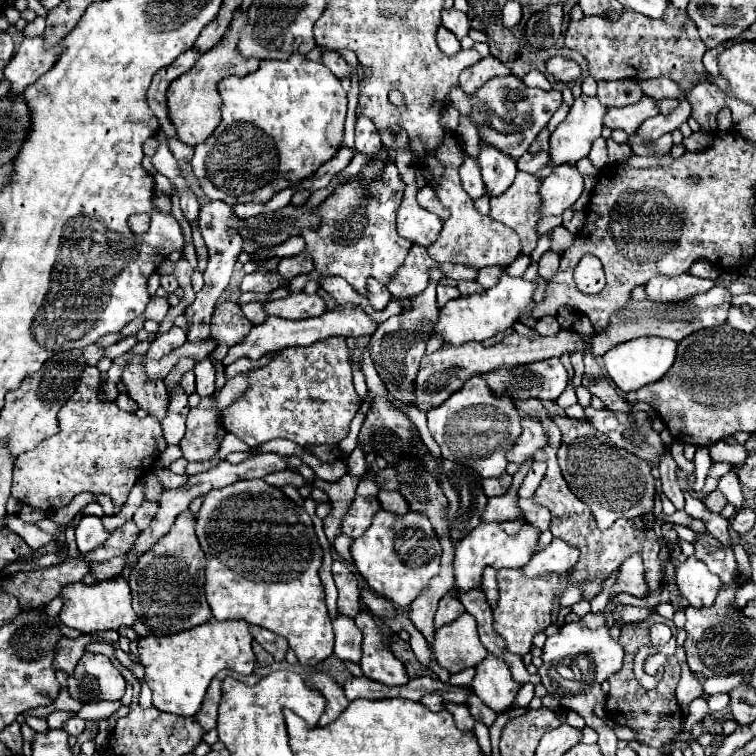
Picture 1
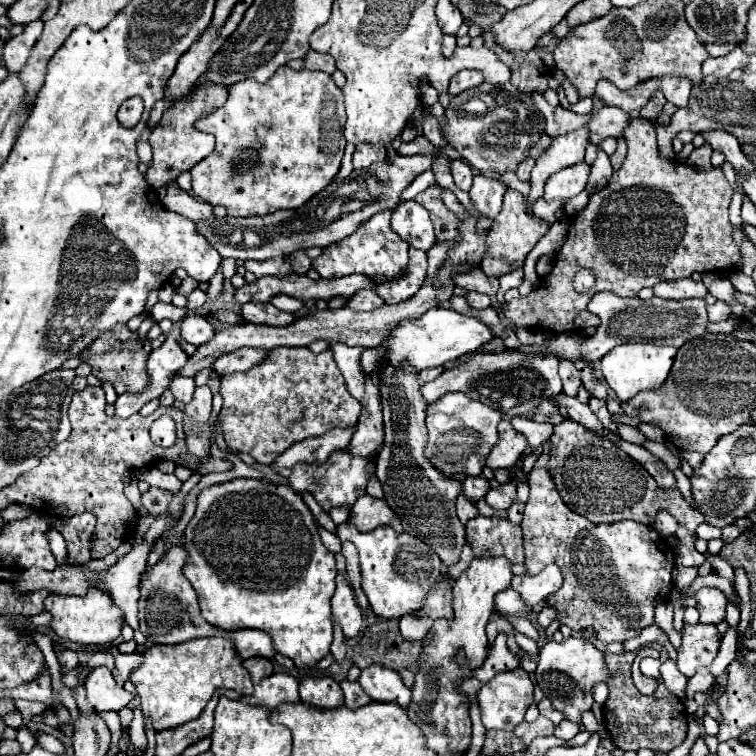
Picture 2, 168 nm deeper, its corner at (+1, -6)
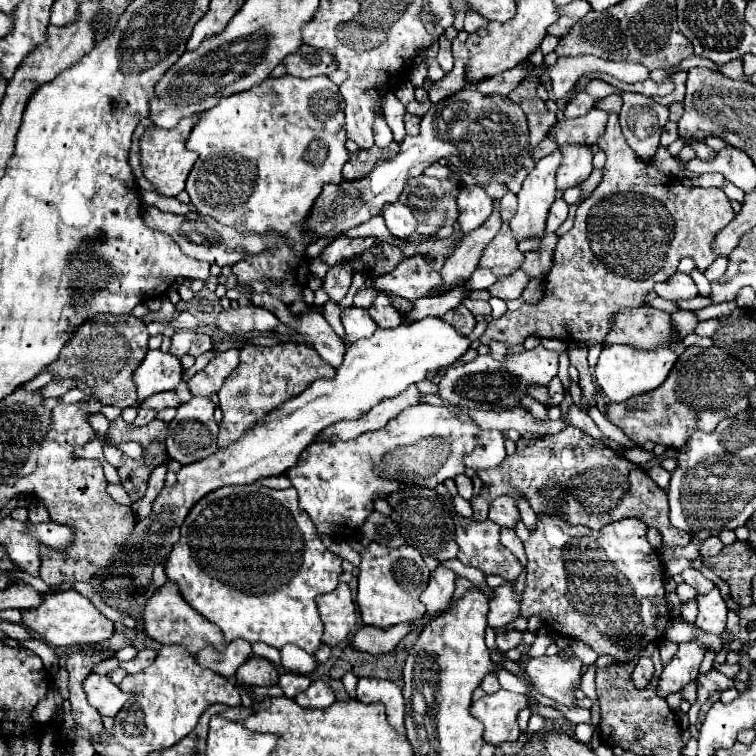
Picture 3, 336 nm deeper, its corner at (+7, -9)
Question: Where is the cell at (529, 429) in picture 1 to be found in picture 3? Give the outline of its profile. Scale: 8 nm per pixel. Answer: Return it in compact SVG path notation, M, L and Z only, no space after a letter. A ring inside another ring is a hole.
M480 431L476 449L464 461L466 467L476 469L476 471L498 467L502 463L502 459L506 459L504 443L506 443L506 439L504 439L502 431Z

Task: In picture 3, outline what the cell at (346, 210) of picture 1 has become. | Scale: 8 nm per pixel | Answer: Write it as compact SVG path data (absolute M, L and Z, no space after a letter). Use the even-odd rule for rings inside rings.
M336 263L334 267L330 267L330 271L324 277L322 289L328 293L328 297L332 301L342 301L342 297L348 293L350 283L352 283L352 275L354 269L348 263Z

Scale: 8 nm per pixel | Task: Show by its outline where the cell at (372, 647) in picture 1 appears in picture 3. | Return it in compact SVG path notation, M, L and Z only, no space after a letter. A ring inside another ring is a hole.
M358 679L356 695L362 703L384 703L388 723L404 735L404 697L396 683L386 679Z

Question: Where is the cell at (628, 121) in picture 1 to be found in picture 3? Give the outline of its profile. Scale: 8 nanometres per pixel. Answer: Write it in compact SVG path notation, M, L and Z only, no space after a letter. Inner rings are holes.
M592 109L584 117L576 119L564 119L556 123L556 143L566 145L596 145L602 137L602 131L606 129L608 111L604 109Z

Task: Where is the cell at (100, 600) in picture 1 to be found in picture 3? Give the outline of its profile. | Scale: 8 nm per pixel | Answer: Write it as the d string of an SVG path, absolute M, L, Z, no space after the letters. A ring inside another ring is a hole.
M58 591L58 593L44 593L44 599L38 607L22 611L22 625L26 625L32 633L38 633L48 645L98 645L112 637L114 623L106 619L84 595L78 591Z

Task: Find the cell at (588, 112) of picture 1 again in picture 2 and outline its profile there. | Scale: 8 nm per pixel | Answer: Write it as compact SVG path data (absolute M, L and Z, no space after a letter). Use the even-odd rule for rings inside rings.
M578 128L572 134L564 134L554 138L552 146L536 160L530 178L530 194L528 204L534 204L538 198L544 196L546 180L562 168L578 164L584 160L584 150L588 146L588 128Z

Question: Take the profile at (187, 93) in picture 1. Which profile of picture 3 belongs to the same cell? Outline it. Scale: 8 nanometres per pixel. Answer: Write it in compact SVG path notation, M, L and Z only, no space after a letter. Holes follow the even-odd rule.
M190 115L186 119L180 119L180 123L174 129L158 129L158 127L148 127L146 133L140 139L140 153L142 153L142 169L144 177L162 193L168 197L176 197L186 183L186 177L196 163L198 155L194 151L188 151L184 147L184 141L188 139L192 127L200 121L200 115Z

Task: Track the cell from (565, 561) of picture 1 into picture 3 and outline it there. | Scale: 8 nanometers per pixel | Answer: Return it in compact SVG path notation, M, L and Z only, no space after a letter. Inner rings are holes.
M514 585L496 587L496 597L490 601L488 625L500 629L506 627L508 623L514 623L518 615L520 615L520 601L516 599Z

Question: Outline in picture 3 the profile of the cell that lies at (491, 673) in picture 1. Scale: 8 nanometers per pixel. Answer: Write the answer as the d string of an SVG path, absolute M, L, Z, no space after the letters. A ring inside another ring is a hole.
M500 689L494 695L484 695L482 699L474 701L470 713L484 725L484 741L498 745L502 741L518 739L520 729L516 717L518 711L526 707L528 707L526 695Z

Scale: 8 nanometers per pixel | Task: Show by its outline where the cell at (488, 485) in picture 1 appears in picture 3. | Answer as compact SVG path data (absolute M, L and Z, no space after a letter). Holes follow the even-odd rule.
M500 495L490 505L490 521L498 523L500 527L514 527L518 515L518 509L514 505L514 499L510 495Z

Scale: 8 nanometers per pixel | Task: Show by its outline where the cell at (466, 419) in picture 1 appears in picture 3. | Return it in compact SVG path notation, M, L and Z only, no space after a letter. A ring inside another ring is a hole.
M414 405L402 411L386 427L362 433L352 441L330 439L312 443L302 451L296 467L286 471L292 487L298 491L300 507L310 515L316 529L330 537L354 537L354 531L372 511L372 501L384 497L396 485L382 483L382 477L400 483L436 487L446 479L464 473L464 459L478 443L480 427L470 415L452 415L446 405ZM336 527L348 529L348 535L338 535Z

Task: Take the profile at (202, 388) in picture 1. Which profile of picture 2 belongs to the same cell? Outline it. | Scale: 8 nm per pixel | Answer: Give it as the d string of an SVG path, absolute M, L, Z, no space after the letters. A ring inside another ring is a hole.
M200 386L194 392L194 398L184 408L184 434L186 448L192 456L204 460L210 456L210 412L212 412L212 392L208 386Z

